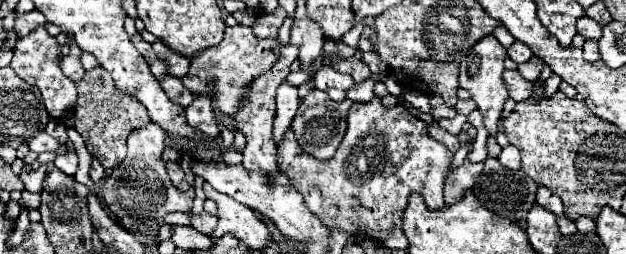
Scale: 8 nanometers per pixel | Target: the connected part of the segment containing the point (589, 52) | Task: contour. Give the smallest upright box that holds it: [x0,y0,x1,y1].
[582,40,600,62]

